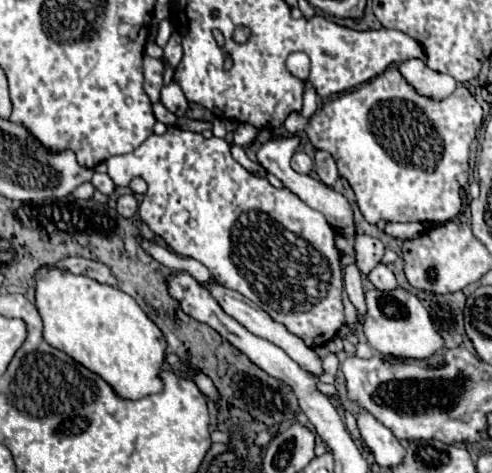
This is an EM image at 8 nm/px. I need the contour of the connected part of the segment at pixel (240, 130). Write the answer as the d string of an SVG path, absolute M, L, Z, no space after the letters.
M239 124L237 130L235 130L235 136L233 136L233 142L239 144L239 146L247 146L255 140L255 134L257 134L257 128L251 126L251 124Z

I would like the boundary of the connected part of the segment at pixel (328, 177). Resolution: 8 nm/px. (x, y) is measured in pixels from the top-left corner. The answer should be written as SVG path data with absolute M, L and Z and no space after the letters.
M317 150L317 154L315 154L315 170L317 170L321 182L327 184L327 186L333 186L335 180L339 178L335 160L333 160L333 156L331 156L329 152L325 152L325 150Z

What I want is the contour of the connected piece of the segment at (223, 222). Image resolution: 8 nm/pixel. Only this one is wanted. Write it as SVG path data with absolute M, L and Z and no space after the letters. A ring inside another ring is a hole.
M169 126L161 136L149 136L129 154L111 156L105 164L109 178L117 187L128 186L135 176L141 176L149 184L149 194L143 198L139 216L155 234L165 238L173 252L203 262L221 286L259 304L275 322L285 324L289 332L303 338L309 348L325 346L335 338L345 322L343 272L341 254L335 246L335 230L321 212L303 204L291 190L277 190L269 180L247 172L231 158L229 144L223 138L213 136L205 140L197 132L175 126ZM183 212L187 216L179 222L177 216Z

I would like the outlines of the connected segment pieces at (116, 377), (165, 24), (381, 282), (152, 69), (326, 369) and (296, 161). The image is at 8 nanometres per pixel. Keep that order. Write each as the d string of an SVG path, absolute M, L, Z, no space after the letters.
M53 266L41 268L35 280L37 280L37 294L35 294L37 310L43 318L43 338L47 340L47 344L63 350L75 362L99 374L123 400L141 400L149 394L163 392L163 380L159 374L163 370L167 342L161 330L155 326L155 322L149 320L149 316L139 308L139 304L131 296L127 296L119 288L99 284L87 276L63 274Z
M161 20L161 22L159 22L159 30L157 30L157 38L155 38L155 42L157 42L159 46L165 46L167 40L171 38L171 34L173 34L171 22L169 22L169 20Z
M377 264L371 272L369 272L369 282L381 290L381 292L393 292L395 288L399 288L393 272L385 266L385 264Z
M144 55L143 58L143 87L152 103L160 101L160 92L163 86L163 62L157 58Z
M327 354L325 358L323 358L323 376L319 378L323 384L333 384L333 380L335 380L335 374L337 374L337 368L339 368L339 358L337 358L337 354Z
M295 152L293 154L293 160L291 160L291 166L297 170L297 172L301 172L301 174L309 174L311 170L313 170L313 160L305 154L305 152Z

